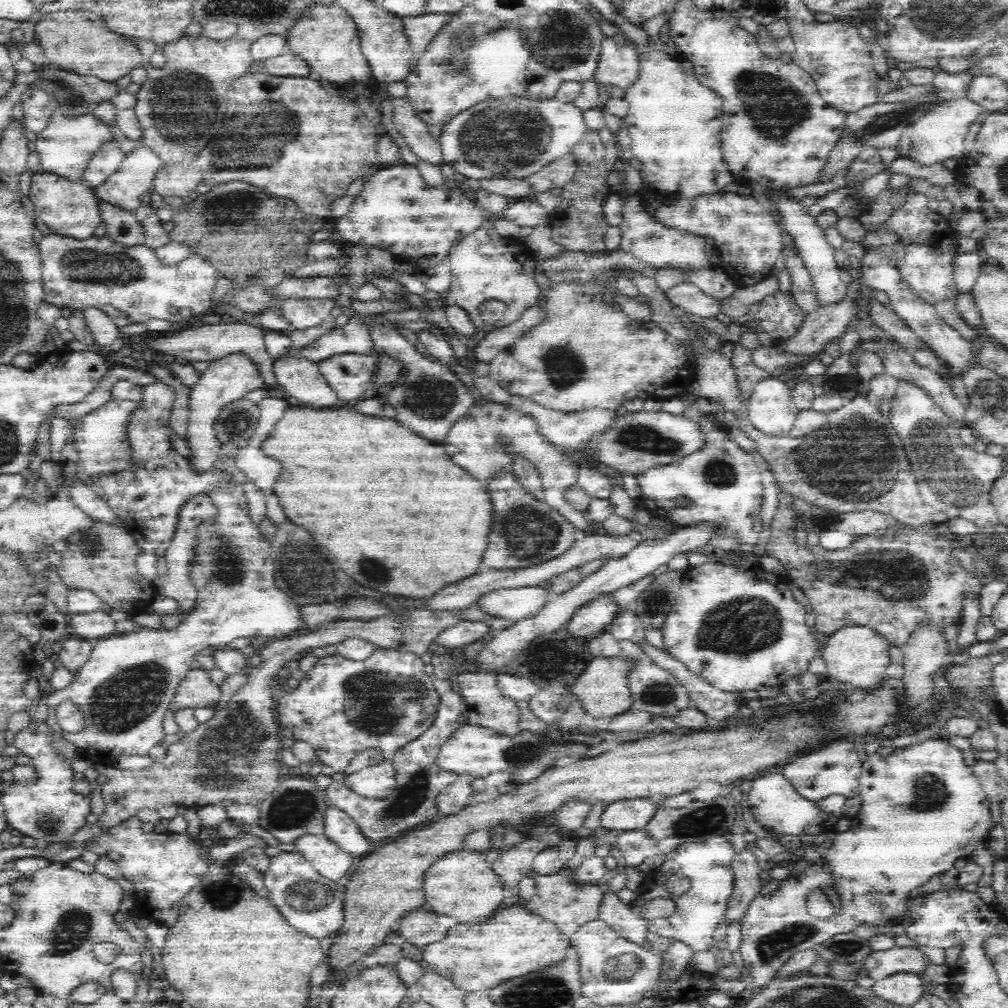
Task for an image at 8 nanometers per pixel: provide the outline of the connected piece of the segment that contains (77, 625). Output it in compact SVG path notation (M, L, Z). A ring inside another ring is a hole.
M96 610L96 612L86 612L86 614L74 614L70 620L72 626L72 636L82 638L82 640L92 640L92 638L104 638L112 636L116 622L112 620L110 614Z

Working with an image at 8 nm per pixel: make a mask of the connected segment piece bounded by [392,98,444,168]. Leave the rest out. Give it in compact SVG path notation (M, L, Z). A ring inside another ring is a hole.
M402 98L392 102L394 102L394 126L404 136L410 152L416 154L420 162L440 168L444 158L438 148L438 142L428 132L428 126L414 114L414 110L410 108L410 102Z

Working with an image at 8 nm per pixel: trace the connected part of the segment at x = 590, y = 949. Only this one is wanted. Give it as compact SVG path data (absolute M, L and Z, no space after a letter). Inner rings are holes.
M604 920L590 922L580 926L580 930L572 936L572 946L580 956L580 970L582 970L582 996L598 1006L620 1006L640 1002L642 994L656 982L660 960L656 952L650 954L642 950L638 944L622 938L614 928L610 928ZM604 970L614 970L612 974L604 974ZM612 978L612 980L606 980Z

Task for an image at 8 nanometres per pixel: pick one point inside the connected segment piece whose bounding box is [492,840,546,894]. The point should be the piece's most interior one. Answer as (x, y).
(513, 866)

